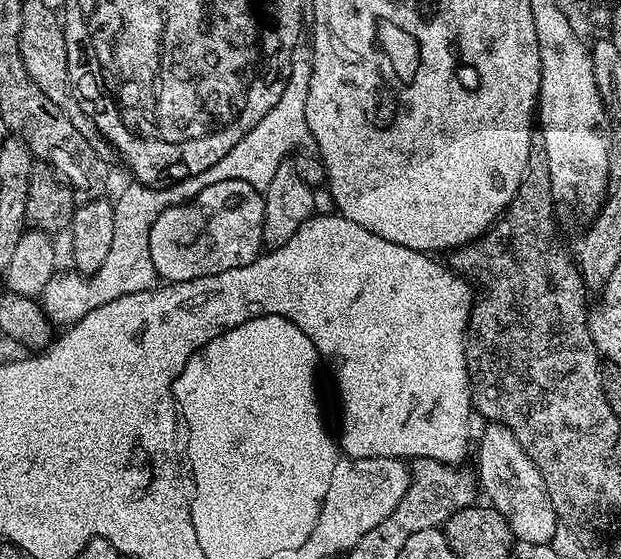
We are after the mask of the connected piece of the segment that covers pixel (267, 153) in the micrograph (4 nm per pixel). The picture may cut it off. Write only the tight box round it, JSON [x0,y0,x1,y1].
[38,57,312,328]

